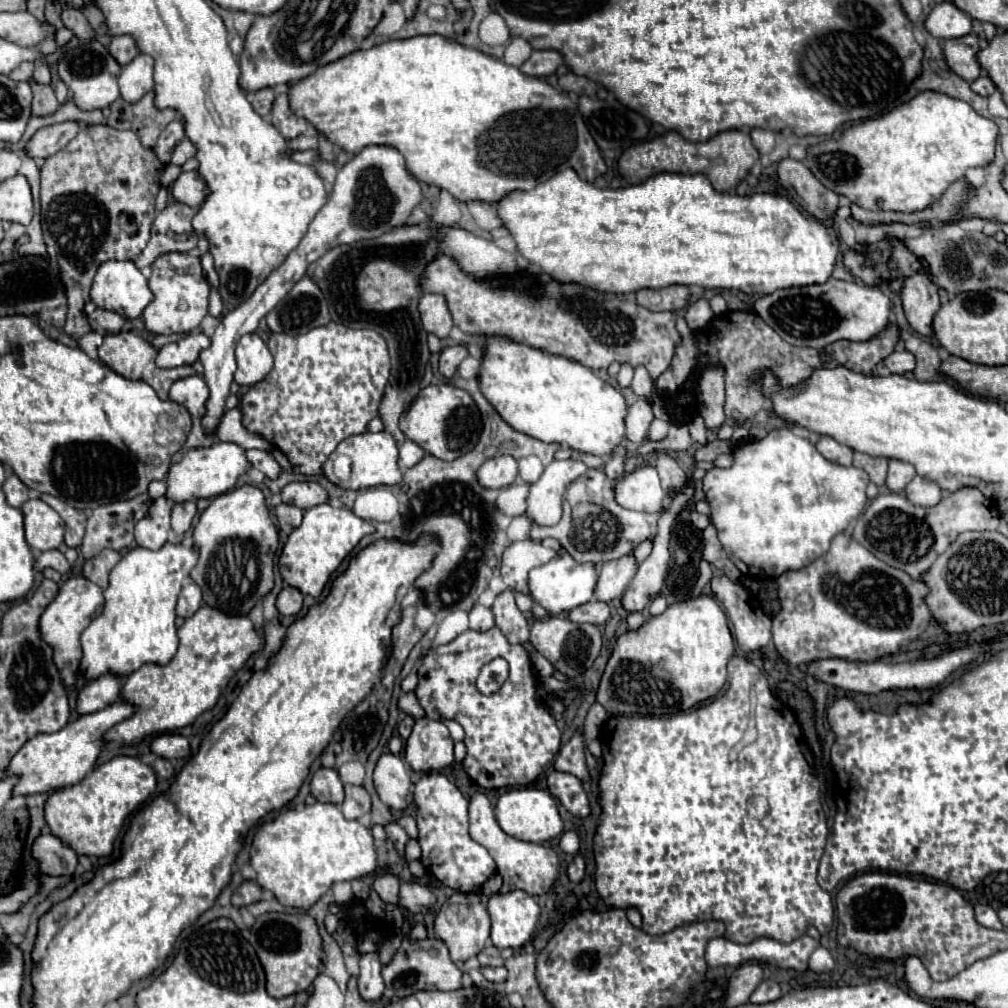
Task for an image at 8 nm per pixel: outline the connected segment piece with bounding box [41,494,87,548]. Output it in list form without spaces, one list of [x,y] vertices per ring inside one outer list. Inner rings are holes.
[[[41,494],[41,500],[45,500],[65,522],[65,544],[69,548],[79,548],[83,534],[85,534],[85,522],[87,516],[83,510],[75,510],[73,506],[65,504],[63,500],[51,496],[51,494]]]

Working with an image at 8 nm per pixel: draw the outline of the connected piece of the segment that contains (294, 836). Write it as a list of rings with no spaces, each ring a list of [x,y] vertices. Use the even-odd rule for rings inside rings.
[[[315,802],[303,810],[291,808],[259,826],[249,850],[257,884],[291,908],[309,910],[335,882],[355,880],[375,870],[377,854],[371,832],[357,820],[345,820],[335,804]]]

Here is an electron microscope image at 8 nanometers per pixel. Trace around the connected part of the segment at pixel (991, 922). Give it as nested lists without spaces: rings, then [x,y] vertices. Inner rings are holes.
[[[977,904],[977,906],[975,906],[975,918],[977,918],[977,922],[979,922],[981,926],[1007,930],[1007,928],[1005,928],[1005,926],[999,922],[999,918],[997,918],[995,910],[993,910],[991,906],[987,906],[987,904]]]

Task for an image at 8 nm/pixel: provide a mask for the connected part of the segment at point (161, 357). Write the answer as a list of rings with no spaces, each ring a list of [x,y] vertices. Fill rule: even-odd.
[[[193,332],[181,338],[179,342],[167,344],[157,352],[157,366],[159,368],[177,368],[185,364],[193,364],[201,350],[209,346],[209,338],[203,332]]]

